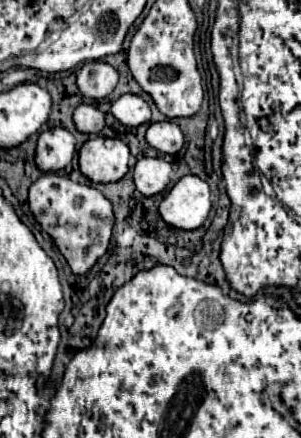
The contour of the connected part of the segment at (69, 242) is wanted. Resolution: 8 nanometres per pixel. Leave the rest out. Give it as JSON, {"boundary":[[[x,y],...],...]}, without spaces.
{"boundary":[[[44,173],[30,185],[28,205],[34,219],[40,223],[42,231],[52,237],[74,275],[84,275],[106,255],[112,239],[114,213],[110,201],[98,189],[74,183],[56,173]]]}

